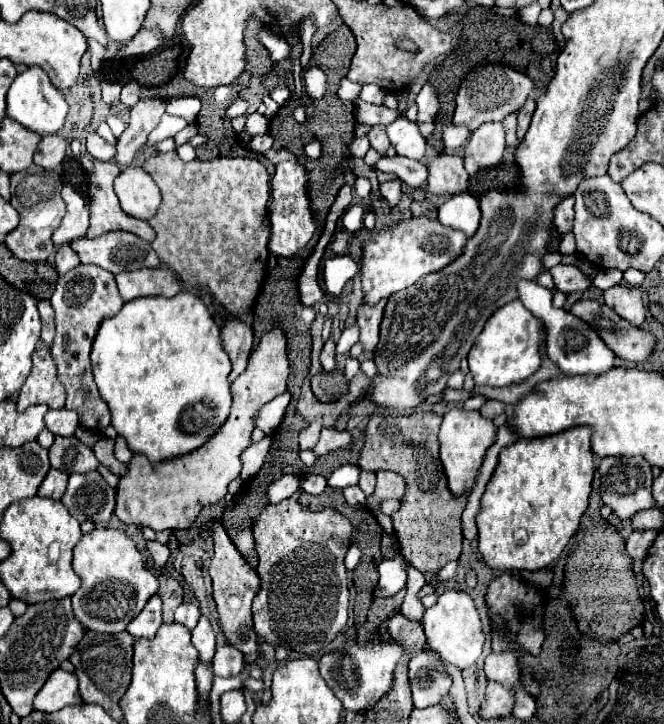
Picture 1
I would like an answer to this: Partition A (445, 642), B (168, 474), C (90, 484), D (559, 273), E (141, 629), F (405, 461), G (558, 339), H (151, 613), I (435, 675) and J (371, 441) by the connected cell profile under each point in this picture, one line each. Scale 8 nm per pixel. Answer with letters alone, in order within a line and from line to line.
A
B
C
D
E H
F J
G
I

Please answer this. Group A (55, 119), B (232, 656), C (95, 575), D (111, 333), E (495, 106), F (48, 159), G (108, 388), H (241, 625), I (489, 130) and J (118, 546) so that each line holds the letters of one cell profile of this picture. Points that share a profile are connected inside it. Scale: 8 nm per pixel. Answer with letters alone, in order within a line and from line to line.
A
B
C J
D G
E
F
H
I

